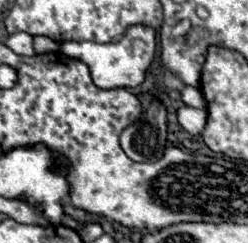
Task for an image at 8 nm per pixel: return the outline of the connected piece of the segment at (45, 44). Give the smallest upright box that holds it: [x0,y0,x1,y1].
[33,35,59,53]

